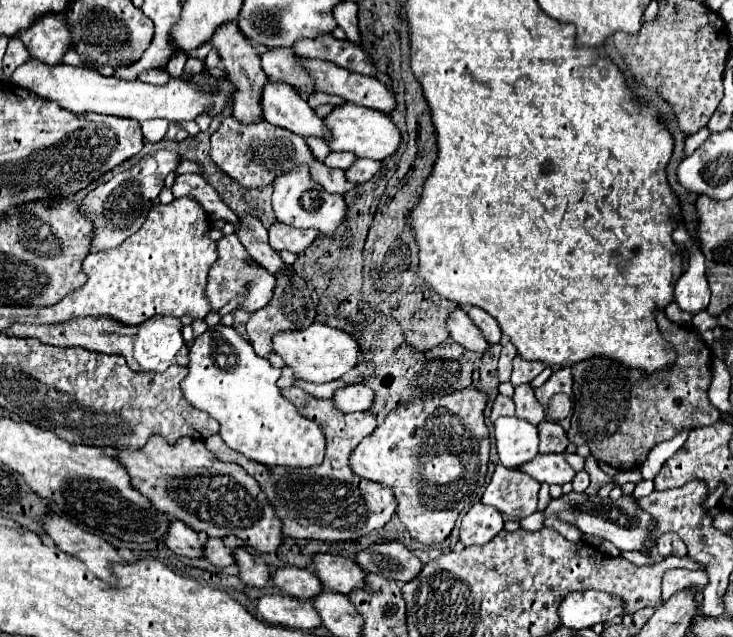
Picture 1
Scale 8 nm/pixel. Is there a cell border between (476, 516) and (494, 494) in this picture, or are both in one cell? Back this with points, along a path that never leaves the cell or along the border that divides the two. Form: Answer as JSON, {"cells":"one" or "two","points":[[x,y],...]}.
{"cells":"two","points":[[481,502],[485,505],[488,505],[489,507],[496,508],[496,510],[498,512],[501,512],[501,515],[505,517]]}

